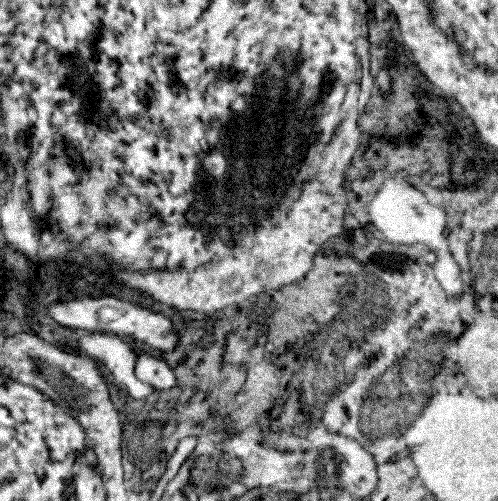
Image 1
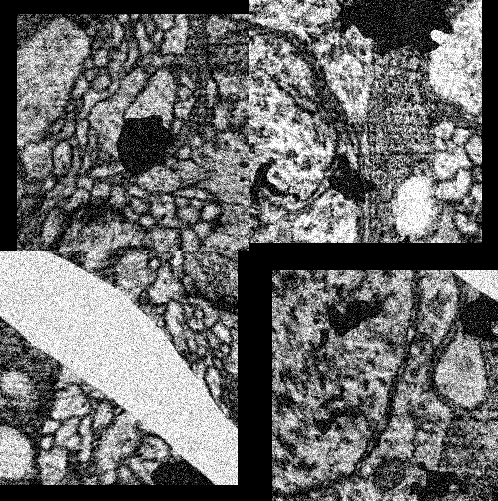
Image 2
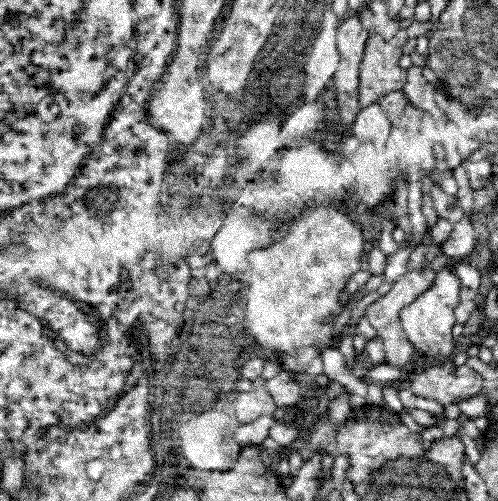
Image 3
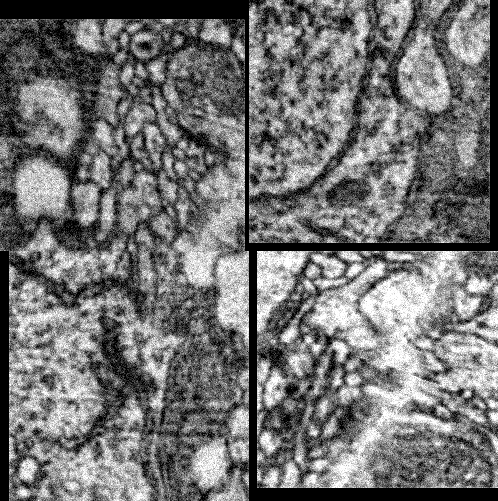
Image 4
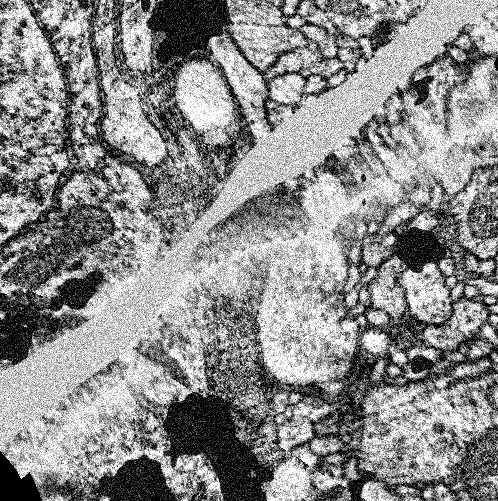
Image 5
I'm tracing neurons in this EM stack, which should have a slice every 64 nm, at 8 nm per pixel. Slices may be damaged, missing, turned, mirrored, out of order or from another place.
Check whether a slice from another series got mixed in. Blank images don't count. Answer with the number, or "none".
1

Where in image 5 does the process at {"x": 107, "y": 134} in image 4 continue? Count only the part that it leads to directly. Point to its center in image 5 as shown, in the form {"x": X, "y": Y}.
{"x": 286, "y": 89}

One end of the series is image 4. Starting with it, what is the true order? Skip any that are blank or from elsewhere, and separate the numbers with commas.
4, 2, 3, 5

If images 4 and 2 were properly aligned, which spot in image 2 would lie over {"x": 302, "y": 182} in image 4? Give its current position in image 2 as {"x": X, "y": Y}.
{"x": 352, "y": 462}

